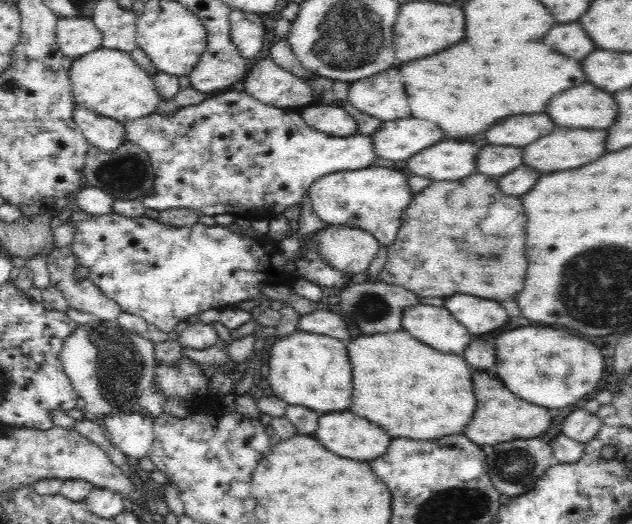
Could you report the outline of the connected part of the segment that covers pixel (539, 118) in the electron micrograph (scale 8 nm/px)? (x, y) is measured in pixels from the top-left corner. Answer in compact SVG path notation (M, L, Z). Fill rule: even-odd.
M536 113L536 115L524 115L524 117L506 117L498 125L494 125L486 139L492 145L514 145L524 147L536 141L538 137L544 137L552 133L554 123L548 115Z

